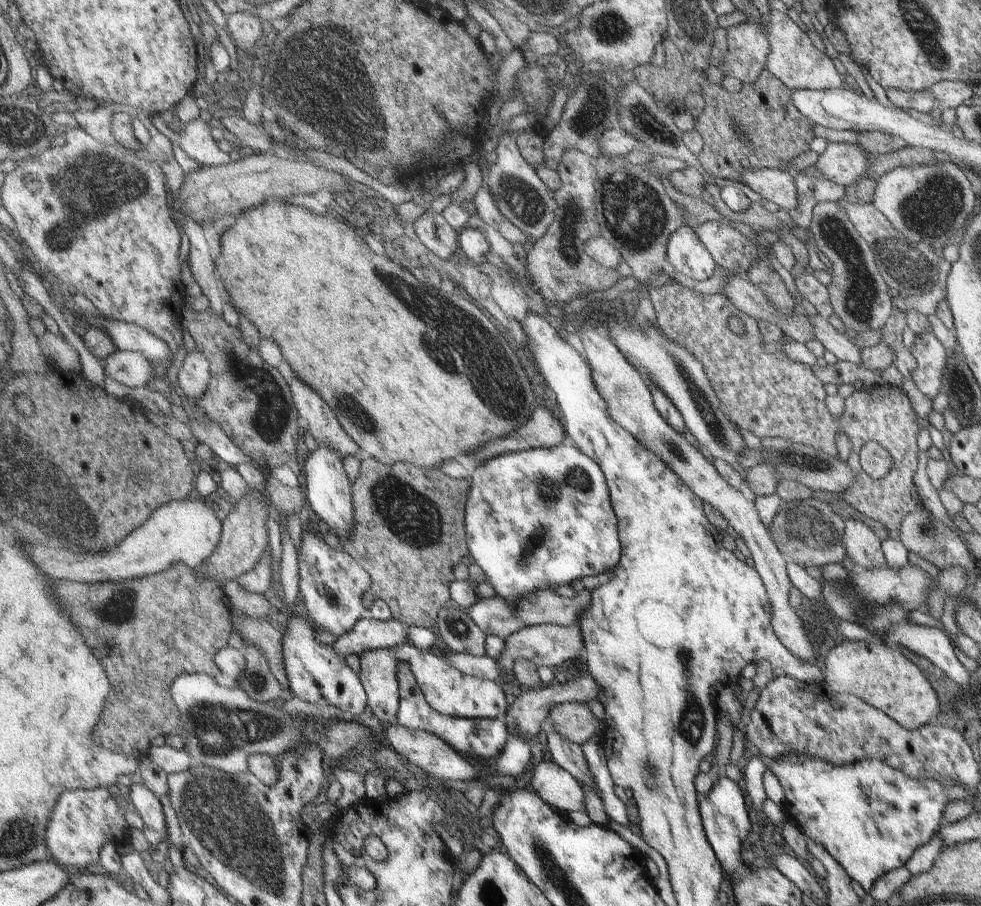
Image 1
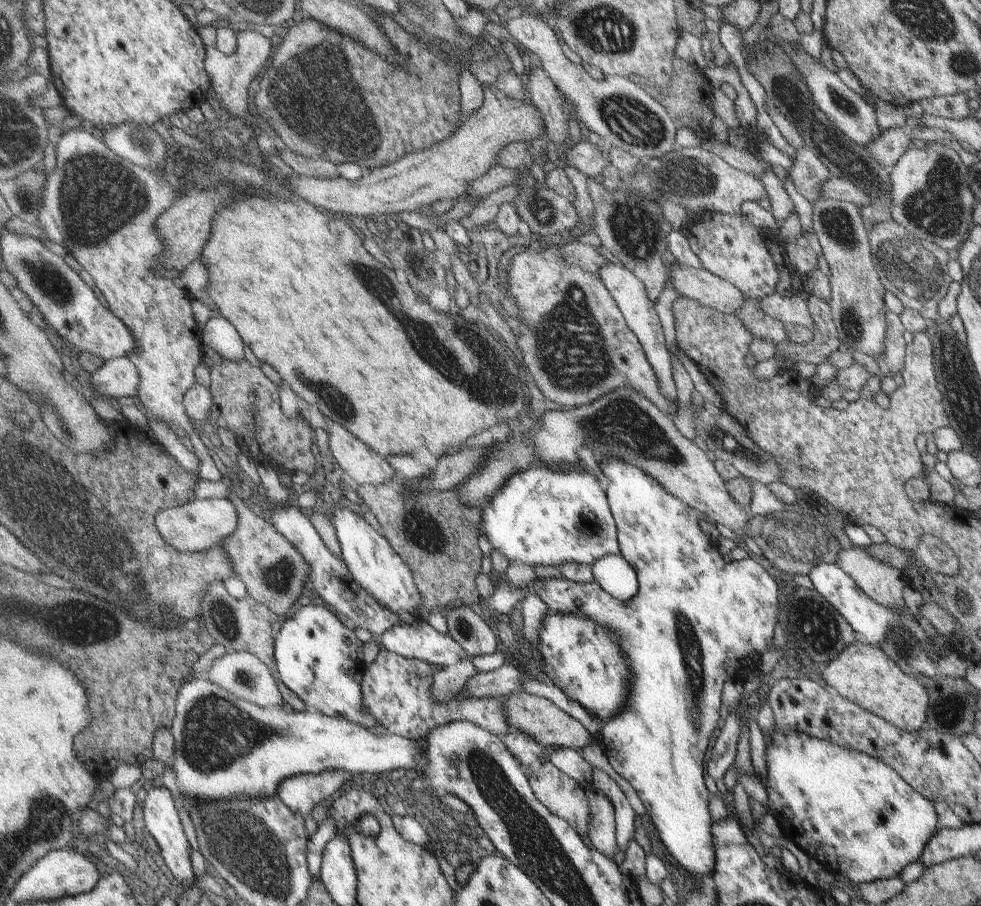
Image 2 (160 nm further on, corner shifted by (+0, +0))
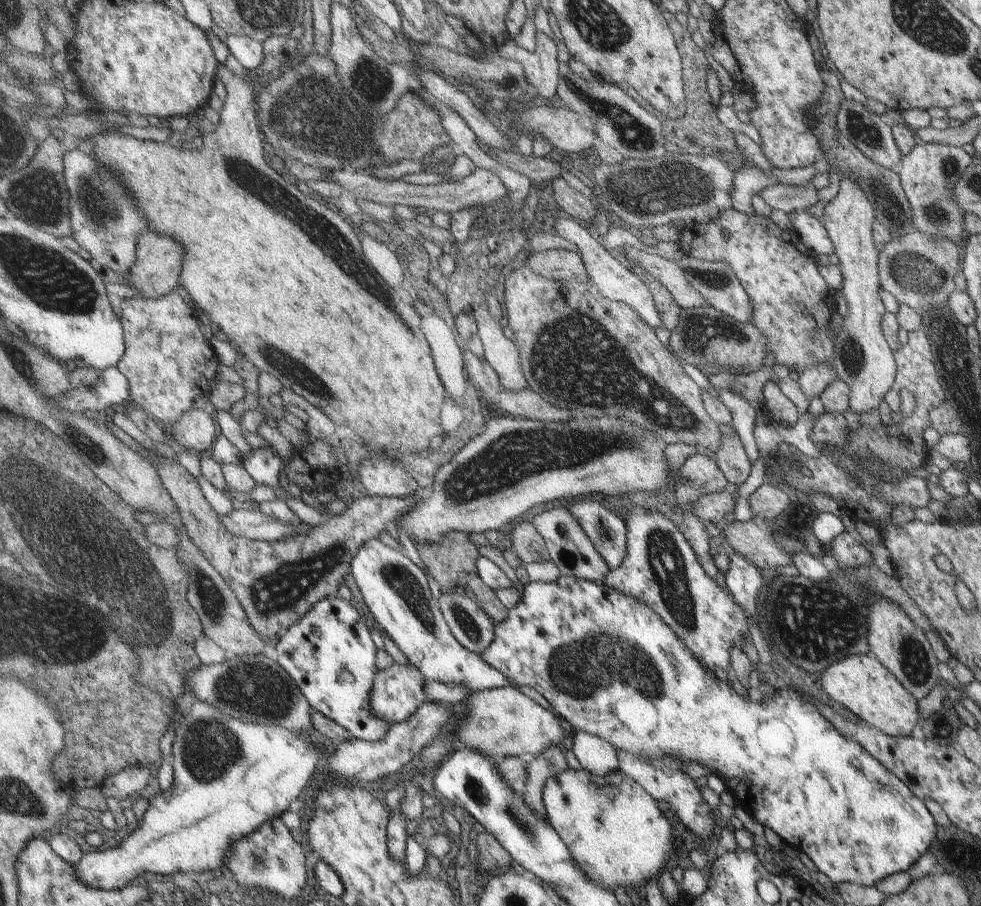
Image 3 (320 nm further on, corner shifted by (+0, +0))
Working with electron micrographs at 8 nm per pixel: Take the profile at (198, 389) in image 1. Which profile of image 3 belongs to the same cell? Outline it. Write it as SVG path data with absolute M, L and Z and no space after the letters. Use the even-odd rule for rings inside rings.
M202 409L188 411L169 431L169 435L173 432L179 445L198 455L210 453L219 438L218 428L214 427L214 418Z

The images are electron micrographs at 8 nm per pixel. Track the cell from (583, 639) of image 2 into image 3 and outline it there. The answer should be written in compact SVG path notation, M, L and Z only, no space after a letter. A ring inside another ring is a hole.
M561 576L559 581L555 582L528 582L525 597L516 607L509 610L509 614L508 620L497 626L496 641L486 652L482 652L486 662L490 662L497 670L503 671L504 675L514 680L517 686L528 685L537 689L552 705L552 709L564 716L573 730L584 730L589 734L600 736L616 750L642 754L652 760L660 760L664 756L676 756L676 758L684 758L684 762L700 762L702 766L712 768L740 807L756 818L762 826L770 828L783 843L797 852L808 855L835 887L840 882L872 887L889 875L908 871L924 852L929 852L928 848L936 832L935 818L930 816L931 812L926 810L927 806L922 804L922 799L918 800L918 796L902 779L887 770L878 759L872 758L870 752L864 750L858 742L844 738L822 714L818 714L818 710L808 700L800 696L797 689L792 687L790 690L776 689L772 696L763 698L760 704L736 694L730 684L726 684L726 680L712 674L712 671L692 654L692 650L684 646L679 635L641 599L620 594L606 584Z

